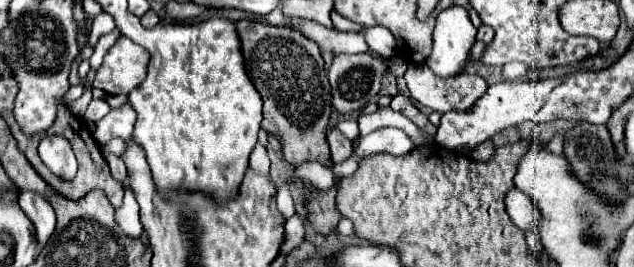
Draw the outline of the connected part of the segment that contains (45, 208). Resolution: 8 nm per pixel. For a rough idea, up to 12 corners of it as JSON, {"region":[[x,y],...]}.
{"region":[[20,192],[20,208],[36,228],[40,250],[56,216],[40,194]]}

